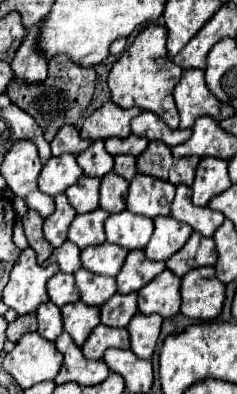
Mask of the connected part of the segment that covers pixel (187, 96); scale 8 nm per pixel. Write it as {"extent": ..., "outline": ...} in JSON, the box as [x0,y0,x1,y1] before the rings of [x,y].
{"extent":[173,70,221,128],"outline":[[[185,70],[173,90],[173,98],[181,116],[179,128],[191,128],[201,116],[221,120],[221,102],[209,92],[203,70]]]}

